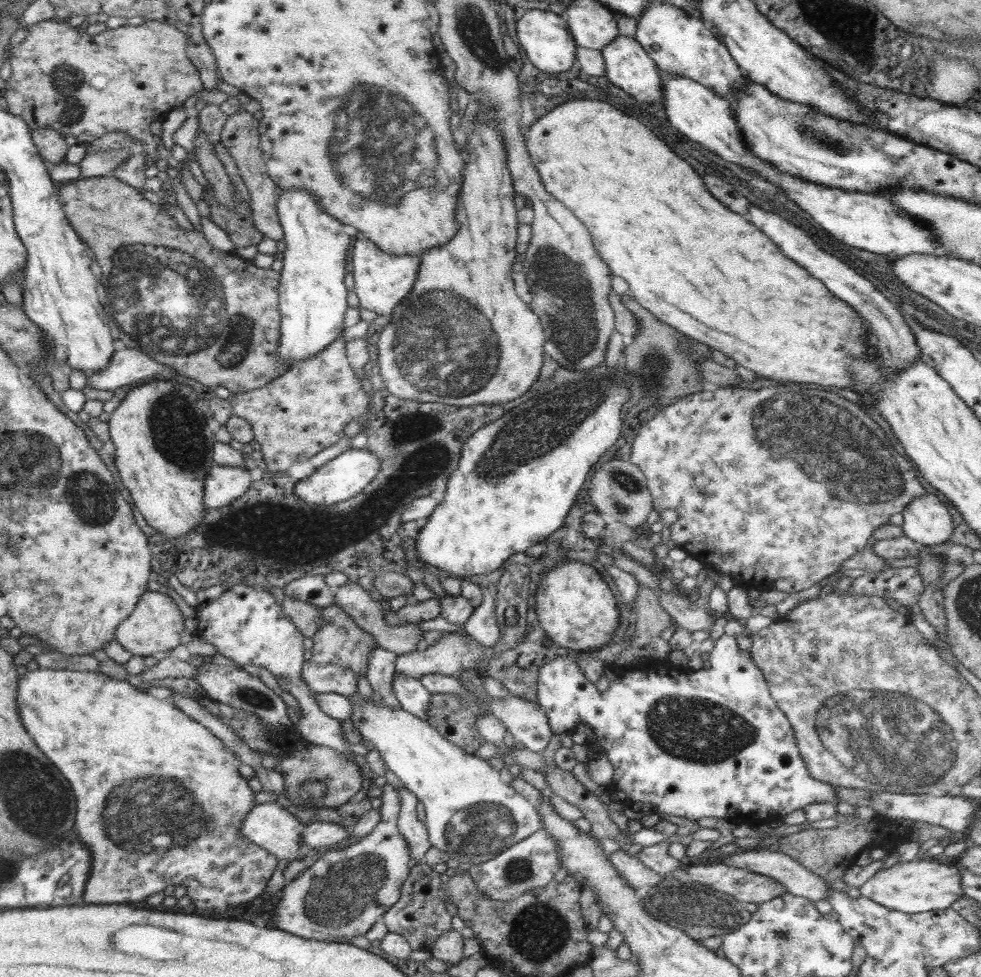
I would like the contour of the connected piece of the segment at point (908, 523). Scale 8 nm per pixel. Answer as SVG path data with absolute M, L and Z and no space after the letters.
M935 495L910 501L901 512L903 535L921 545L937 545L950 540L954 525L946 506Z

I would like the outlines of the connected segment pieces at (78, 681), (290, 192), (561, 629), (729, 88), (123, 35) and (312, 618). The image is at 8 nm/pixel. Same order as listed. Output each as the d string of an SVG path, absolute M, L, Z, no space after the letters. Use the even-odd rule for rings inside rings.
M39 668L27 671L19 677L18 708L28 728L32 740L38 748L50 758L52 764L66 776L70 782L74 796L78 798L78 814L76 814L76 832L78 840L90 851L91 868L90 878L87 878L84 888L84 902L86 904L122 904L122 902L140 902L152 894L164 892L168 884L188 887L187 895L192 899L192 906L196 908L194 914L216 918L216 914L224 915L226 911L242 911L250 905L256 897L265 892L266 883L270 880L278 859L265 848L250 842L242 833L243 820L254 808L255 792L250 789L247 780L238 771L237 756L224 746L224 743L214 736L205 726L191 719L185 712L171 704L170 699L158 699L151 694L140 692L138 688L125 680L120 680L99 670L56 670L55 668ZM166 782L174 782L174 788L166 788Z
M282 189L276 203L278 219L283 228L283 240L286 248L283 251L283 269L278 285L278 310L280 311L280 336L277 348L279 362L291 366L305 358L310 358L330 346L343 332L348 302L348 290L344 285L346 271L346 252L352 242L347 233L342 231L342 223L326 214L325 208L317 198L302 189Z
M582 562L560 563L542 574L535 597L536 617L546 636L554 644L578 654L604 648L619 627L620 613L613 592L597 569Z
M646 2L646 9L638 18L635 39L641 44L641 47L650 55L650 58L656 63L660 72L672 73L678 77L686 77L702 86L712 89L714 94L731 102L732 106L737 102L735 90L745 84L746 76L731 57L729 50L715 33L712 33L709 24L699 16L692 16L683 10L672 7L667 3Z
M59 19L42 20L36 24L25 26L25 28L27 28L26 38L9 52L11 76L6 80L6 92L3 92L3 97L6 98L8 103L8 112L14 116L19 116L31 131L35 128L48 127L59 132L63 137L74 136L79 144L92 142L107 132L120 131L129 134L135 140L139 140L140 146L144 146L140 148L146 153L145 164L147 164L147 168L154 167L154 164L159 162L160 159L156 151L155 136L149 129L150 123L162 120L170 109L182 105L187 98L203 89L199 72L186 52L186 34L169 24L155 20L147 20L138 26L126 24L115 29L107 28L104 32L95 35L87 33L85 30L80 29L79 26L72 27Z
M286 596L281 604L284 614L305 636L313 637L321 627L321 610L312 604Z

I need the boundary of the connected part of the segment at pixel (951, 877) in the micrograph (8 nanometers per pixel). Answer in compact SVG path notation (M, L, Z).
M915 858L910 862L902 861L889 868L878 869L859 890L861 896L874 903L905 914L942 911L964 896L960 877L958 864L954 861Z

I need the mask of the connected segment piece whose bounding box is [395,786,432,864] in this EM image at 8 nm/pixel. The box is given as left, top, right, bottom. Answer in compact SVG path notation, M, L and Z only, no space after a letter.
M396 786L395 789L401 798L396 820L398 832L406 839L411 858L417 860L417 864L419 864L423 862L426 851L432 847L426 825L416 815L416 806L418 806L419 800L404 786Z

